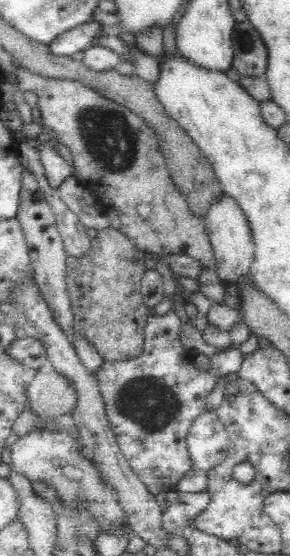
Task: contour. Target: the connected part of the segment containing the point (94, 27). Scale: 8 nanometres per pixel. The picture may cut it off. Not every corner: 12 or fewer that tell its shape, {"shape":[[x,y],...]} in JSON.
{"shape":[[94,19],[61,33],[47,46],[54,55],[71,56],[90,46],[101,29]]}

